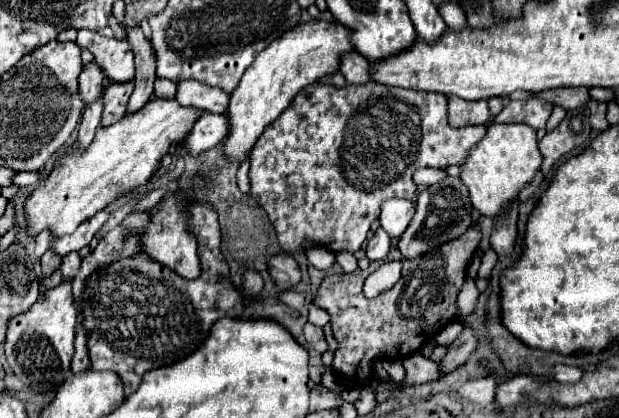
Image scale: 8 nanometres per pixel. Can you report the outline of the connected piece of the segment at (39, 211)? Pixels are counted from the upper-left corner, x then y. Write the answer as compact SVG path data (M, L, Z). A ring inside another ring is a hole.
M153 98L135 114L127 114L125 118L121 118L119 122L115 122L111 126L99 126L89 148L79 150L75 144L69 146L55 160L53 170L25 198L23 206L25 206L25 230L27 230L27 234L31 238L43 230L49 230L57 238L61 238L65 234L73 234L81 222L89 220L91 216L95 216L97 212L107 208L117 198L131 192L133 188L145 184L153 176L153 172L157 170L161 158L169 152L169 146L179 144L191 132L193 124L197 122L197 116L201 112L203 110L199 110L195 106L181 106L175 98Z

